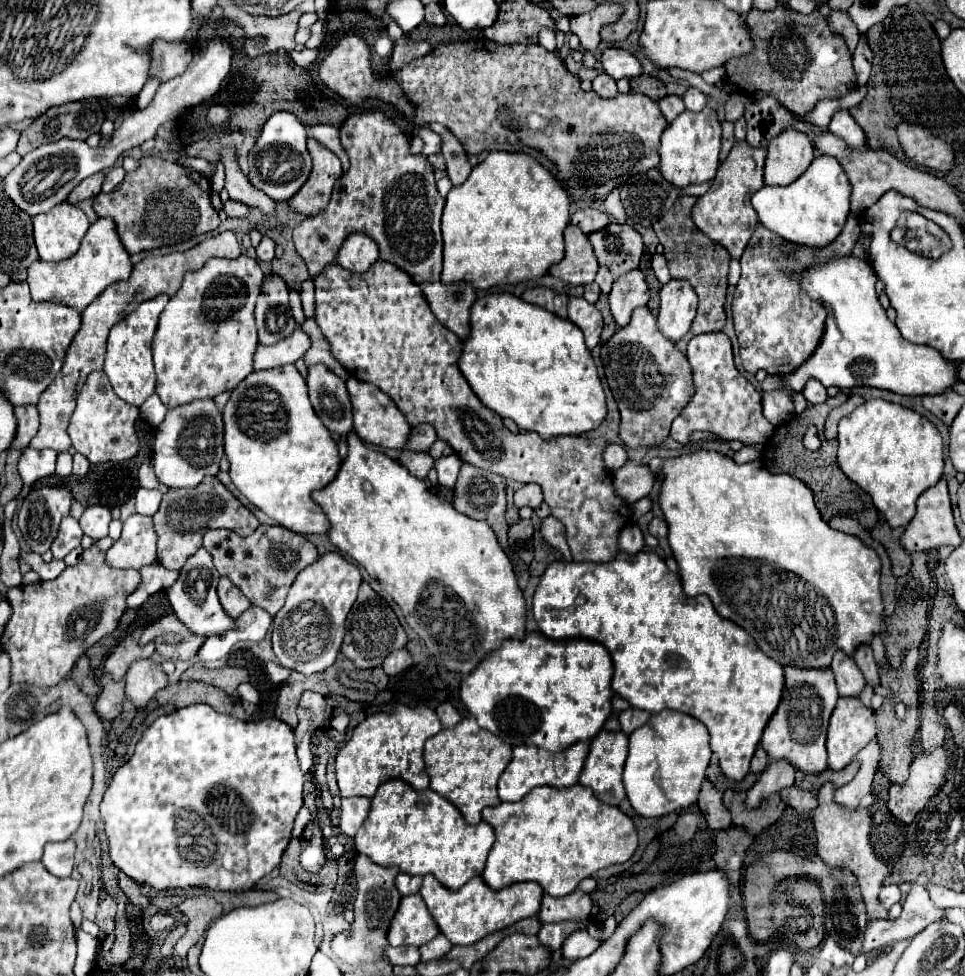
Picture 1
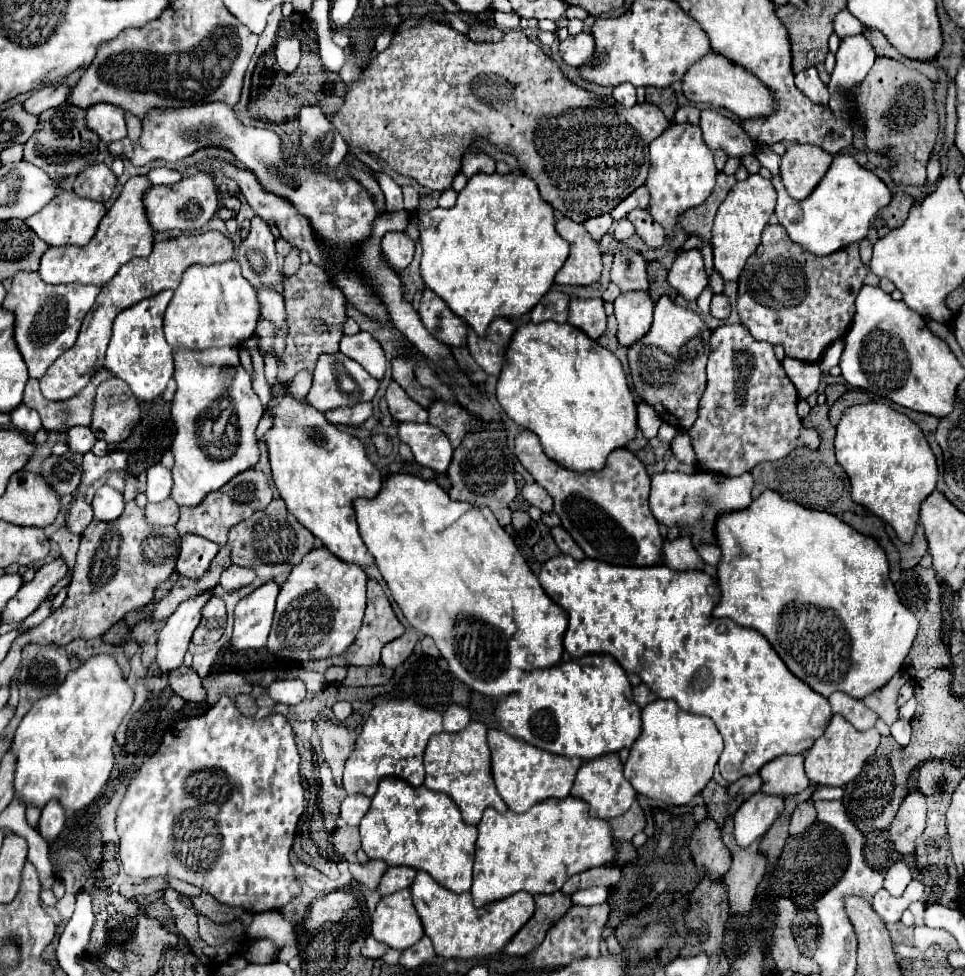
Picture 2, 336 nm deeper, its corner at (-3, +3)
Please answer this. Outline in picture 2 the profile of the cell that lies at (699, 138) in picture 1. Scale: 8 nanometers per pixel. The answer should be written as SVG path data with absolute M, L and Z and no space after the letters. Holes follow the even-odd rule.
M672 124L664 134L660 134L650 144L650 172L646 186L650 190L650 214L662 224L666 234L676 226L676 216L692 206L702 204L714 188L716 180L714 156L708 144L704 144L702 132L698 124Z

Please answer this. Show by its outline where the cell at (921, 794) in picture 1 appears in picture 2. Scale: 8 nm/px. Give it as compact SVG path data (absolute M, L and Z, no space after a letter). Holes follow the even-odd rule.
M920 790L910 792L896 818L890 824L890 836L900 854L912 854L916 850L916 840L922 836L926 826L926 796Z

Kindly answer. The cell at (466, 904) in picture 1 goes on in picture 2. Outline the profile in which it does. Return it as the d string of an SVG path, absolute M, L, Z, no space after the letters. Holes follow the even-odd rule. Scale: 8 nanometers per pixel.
M418 872L410 890L424 924L424 934L432 940L436 954L444 958L480 958L496 954L534 914L534 898L528 892L516 892L500 902L474 908L470 892L454 894L436 884L428 872Z

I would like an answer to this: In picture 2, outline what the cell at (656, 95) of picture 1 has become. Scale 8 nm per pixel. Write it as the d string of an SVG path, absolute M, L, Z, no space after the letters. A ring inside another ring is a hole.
M646 88L646 102L656 104L668 120L674 118L676 112L676 94L672 88Z

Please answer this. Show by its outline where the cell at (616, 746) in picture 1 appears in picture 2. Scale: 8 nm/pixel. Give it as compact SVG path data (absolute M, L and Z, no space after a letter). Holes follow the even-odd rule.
M616 752L600 756L600 758L594 758L594 760L588 760L588 762L582 762L570 794L574 798L580 798L580 800L588 802L590 804L590 812L596 818L610 820L610 818L622 816L632 806L632 802L636 800L636 790L624 778L622 768L624 768L624 764L620 762L620 756Z

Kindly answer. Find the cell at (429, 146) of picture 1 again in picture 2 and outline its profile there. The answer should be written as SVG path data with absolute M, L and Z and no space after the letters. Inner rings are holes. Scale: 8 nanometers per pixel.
M386 232L382 236L382 254L396 272L404 270L412 262L414 242L404 232Z

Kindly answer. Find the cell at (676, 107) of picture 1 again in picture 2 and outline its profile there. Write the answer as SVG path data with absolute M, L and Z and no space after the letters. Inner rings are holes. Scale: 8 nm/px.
M686 104L686 106L682 106L682 108L676 110L674 122L690 122L690 124L698 124L698 118L700 118L700 110L698 110L694 104Z

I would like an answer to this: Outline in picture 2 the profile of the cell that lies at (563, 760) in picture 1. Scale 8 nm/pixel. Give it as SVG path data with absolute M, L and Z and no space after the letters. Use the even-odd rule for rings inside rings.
M502 730L488 732L488 744L492 750L492 774L498 788L498 794L508 804L512 812L526 812L536 802L546 798L566 798L570 796L570 788L574 784L576 772L582 764L580 758L568 758L552 752L544 752L534 748L532 744L512 738Z

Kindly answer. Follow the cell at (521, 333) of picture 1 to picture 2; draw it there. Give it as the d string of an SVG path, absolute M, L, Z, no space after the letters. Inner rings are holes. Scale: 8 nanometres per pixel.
M528 322L518 326L504 352L504 366L498 376L496 396L502 410L514 422L536 432L544 452L548 452L552 460L558 460L562 466L576 472L600 470L606 464L608 454L614 448L626 446L636 432L636 404L628 390L620 360L570 324Z

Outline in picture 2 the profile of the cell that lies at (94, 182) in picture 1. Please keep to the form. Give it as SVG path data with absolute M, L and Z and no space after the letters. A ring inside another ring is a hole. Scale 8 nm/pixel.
M94 164L86 168L84 172L80 172L80 176L76 176L72 184L78 196L84 196L96 202L106 202L112 196L114 186L116 186L116 176L106 164Z

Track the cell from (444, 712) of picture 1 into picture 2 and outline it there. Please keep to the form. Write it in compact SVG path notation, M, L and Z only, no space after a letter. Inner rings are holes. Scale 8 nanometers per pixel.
M452 704L446 712L444 712L444 730L446 732L460 732L462 728L466 728L466 724L470 722L470 712L464 706Z

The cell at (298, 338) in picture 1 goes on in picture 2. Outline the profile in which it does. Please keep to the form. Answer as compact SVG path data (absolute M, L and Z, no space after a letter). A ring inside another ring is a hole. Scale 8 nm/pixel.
M358 332L354 336L344 336L340 340L340 352L360 362L376 380L382 380L386 374L386 358L380 342L368 334Z

